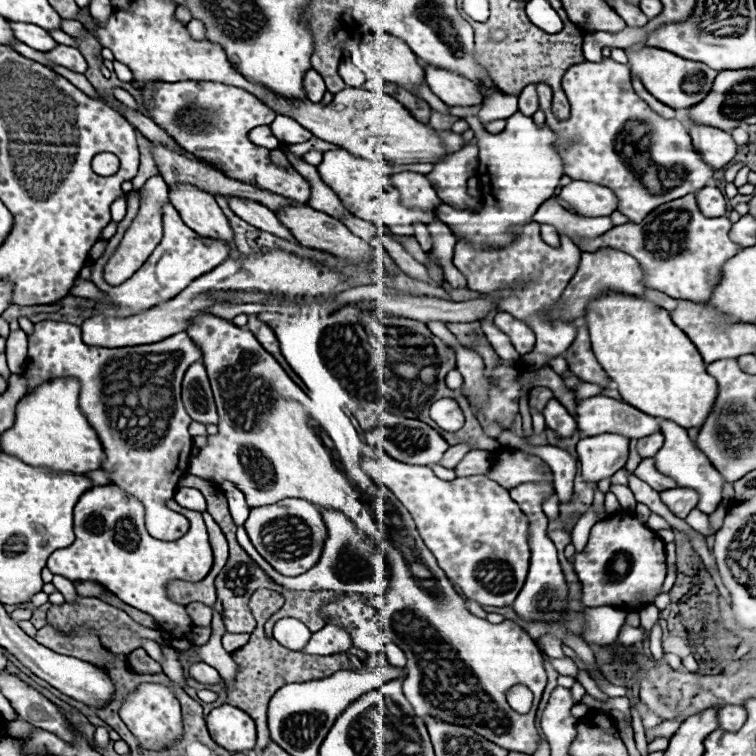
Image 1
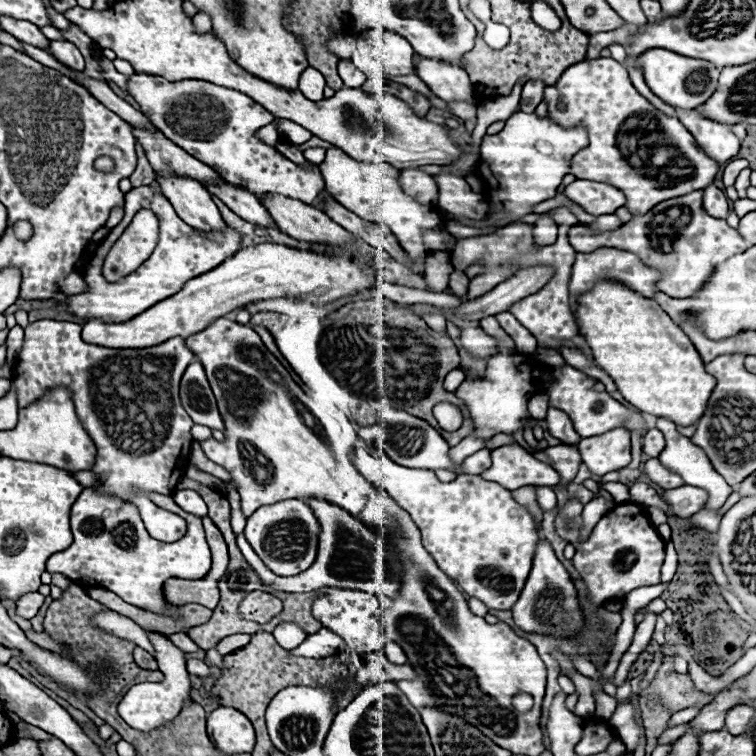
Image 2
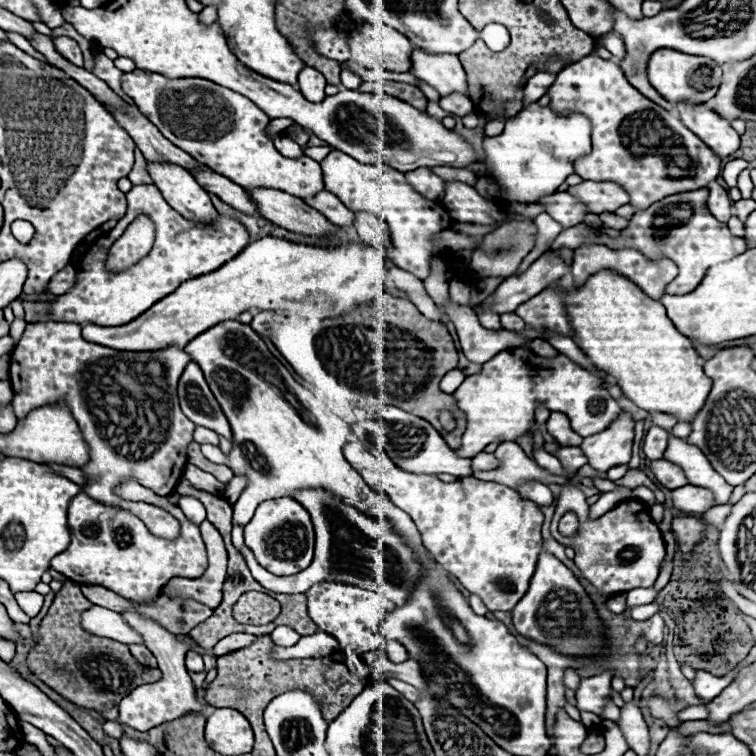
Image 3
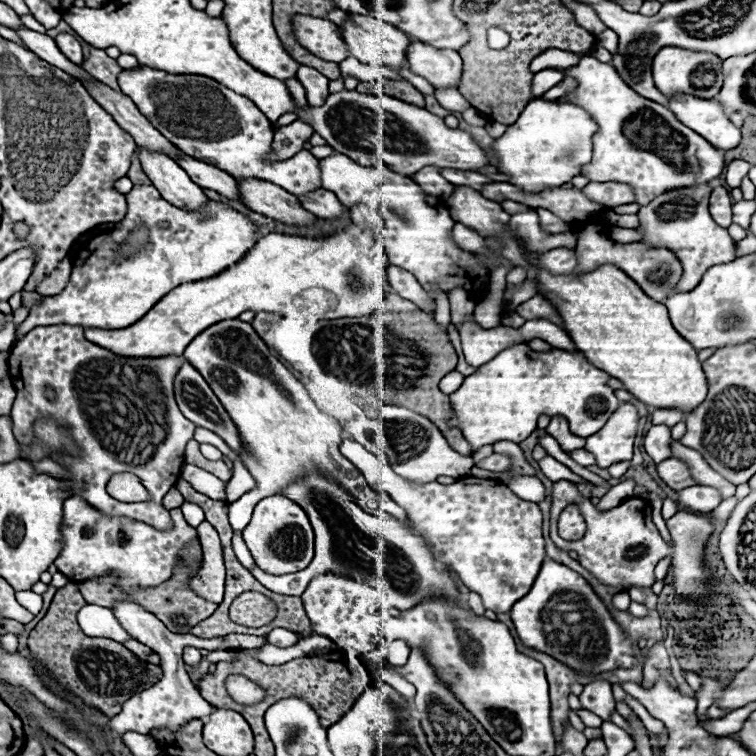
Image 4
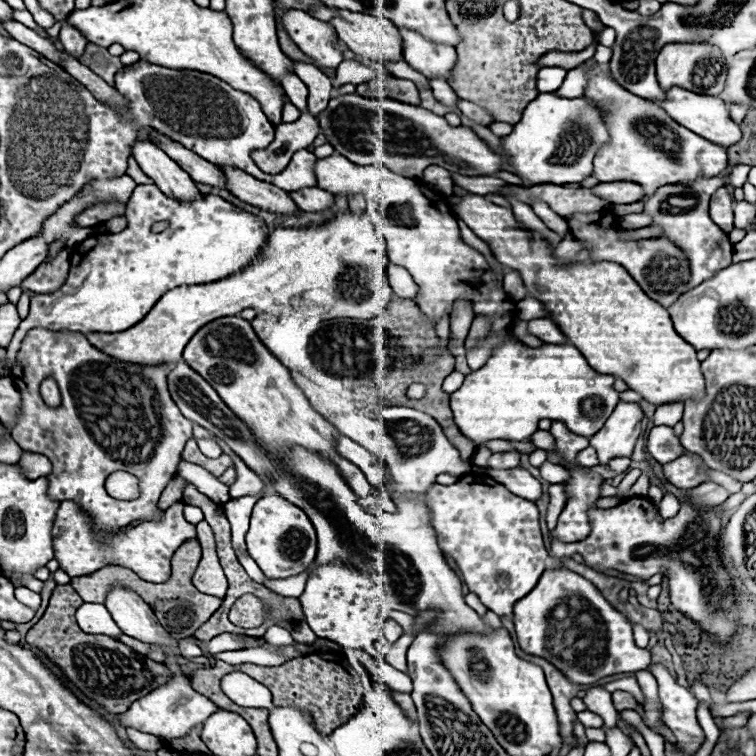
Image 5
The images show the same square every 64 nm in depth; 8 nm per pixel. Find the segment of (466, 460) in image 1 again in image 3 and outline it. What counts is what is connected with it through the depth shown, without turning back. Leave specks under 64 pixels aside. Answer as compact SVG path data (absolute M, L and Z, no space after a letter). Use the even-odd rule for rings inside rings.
M480 452L472 458L472 470L496 470L500 466L500 460L494 454Z

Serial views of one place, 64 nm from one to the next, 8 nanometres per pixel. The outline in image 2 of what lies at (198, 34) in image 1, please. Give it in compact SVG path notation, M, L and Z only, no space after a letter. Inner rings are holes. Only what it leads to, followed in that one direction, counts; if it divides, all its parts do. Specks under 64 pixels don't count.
M198 12L198 14L192 18L192 22L194 22L198 34L206 34L206 32L212 30L212 18L210 18L206 12Z

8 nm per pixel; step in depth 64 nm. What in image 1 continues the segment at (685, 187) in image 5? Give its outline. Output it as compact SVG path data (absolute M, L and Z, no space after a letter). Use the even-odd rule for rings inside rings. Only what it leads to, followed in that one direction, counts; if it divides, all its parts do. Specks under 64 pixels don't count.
M696 194L682 196L678 200L660 204L654 208L640 224L622 224L606 234L576 242L582 252L596 252L598 248L614 248L634 256L644 274L646 286L660 290L672 298L706 302L714 284L718 284L718 276L722 272L722 264L742 250L740 244L730 240L730 220L728 218L708 218L700 212Z

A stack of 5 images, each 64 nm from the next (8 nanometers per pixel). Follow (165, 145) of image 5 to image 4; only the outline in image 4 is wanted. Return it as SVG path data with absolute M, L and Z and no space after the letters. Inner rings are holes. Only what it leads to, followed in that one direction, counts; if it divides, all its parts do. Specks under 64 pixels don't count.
M182 154L174 158L188 174L190 178L200 184L202 188L210 188L210 190L216 190L220 194L224 194L226 198L232 198L232 200L238 200L238 184L232 176L228 176L224 170L212 166L212 164L206 164L198 158L192 158L188 154Z

